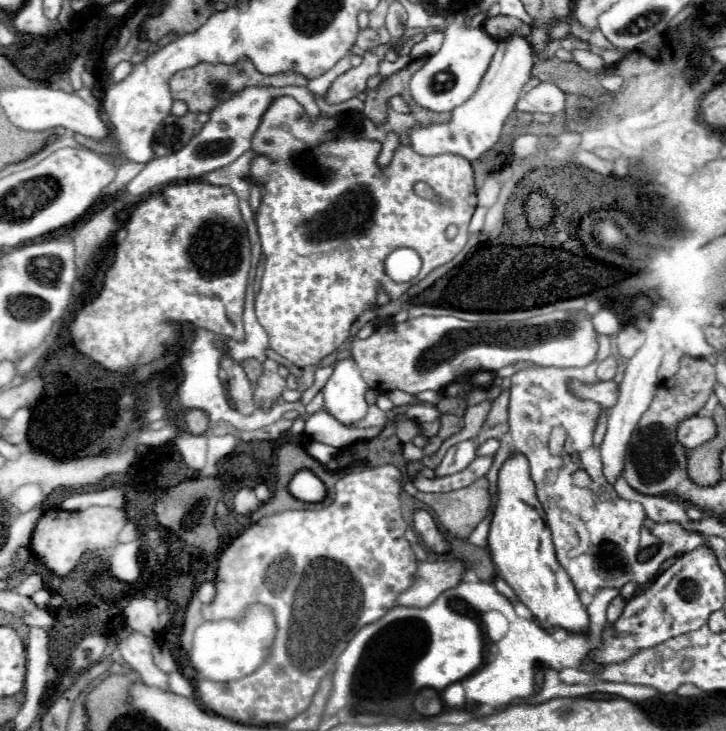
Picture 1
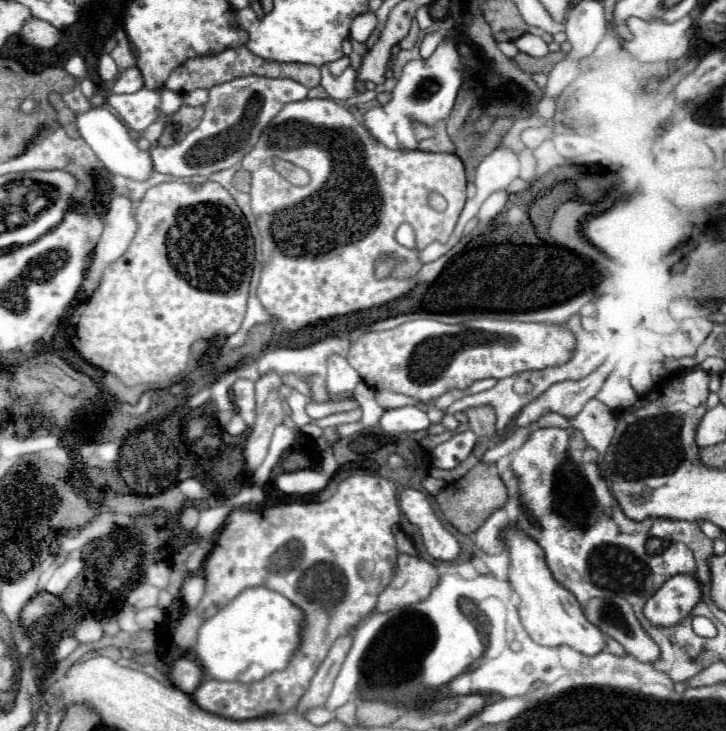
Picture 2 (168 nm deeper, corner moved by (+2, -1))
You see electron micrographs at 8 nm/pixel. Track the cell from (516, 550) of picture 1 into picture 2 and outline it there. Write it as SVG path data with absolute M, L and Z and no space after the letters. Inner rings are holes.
M518 525L504 527L500 531L500 537L510 553L508 581L512 589L520 595L520 619L528 635L536 643L546 647L556 647L566 643L584 655L600 653L604 649L602 631L586 619L576 597L554 579L552 571L548 569L542 547L532 537L528 537Z

